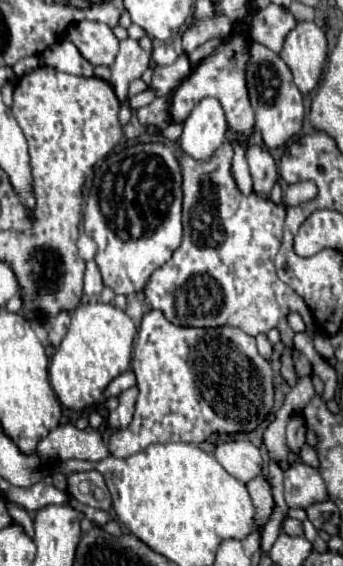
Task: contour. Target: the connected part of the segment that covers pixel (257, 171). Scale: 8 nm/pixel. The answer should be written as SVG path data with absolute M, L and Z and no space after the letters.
M254 144L246 148L246 160L250 166L252 180L254 180L254 190L262 196L268 196L278 178L278 170L276 170L276 162L272 154L266 148Z

